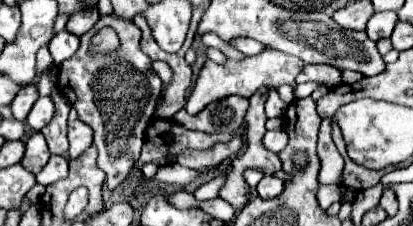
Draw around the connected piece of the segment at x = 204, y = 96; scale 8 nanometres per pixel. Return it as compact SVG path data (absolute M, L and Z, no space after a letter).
M265 48L261 54L257 56L251 56L251 58L243 58L243 60L233 60L233 58L227 58L225 64L215 64L211 60L207 60L197 76L197 82L187 98L187 112L189 114L197 114L201 112L209 102L215 102L215 100L221 100L225 96L231 96L231 94L239 94L243 98L249 98L253 96L261 86L265 88L279 88L283 84L293 84L297 74L303 70L305 64L301 64L299 58L293 58L289 54L283 54L283 52L277 52L277 50L271 50L271 48Z

